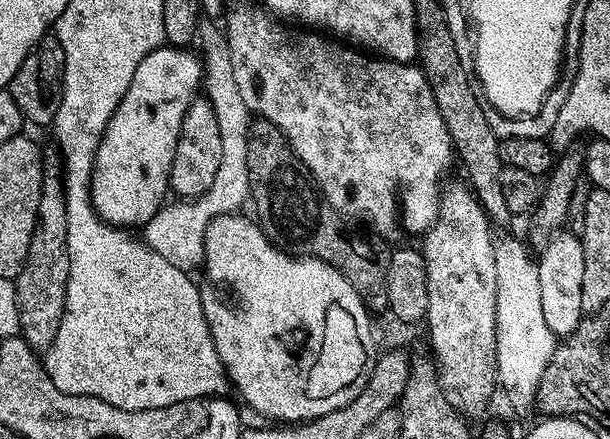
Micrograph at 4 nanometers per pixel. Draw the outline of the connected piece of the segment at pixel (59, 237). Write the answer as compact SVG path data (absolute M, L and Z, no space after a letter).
M47 150L42 168L42 196L38 206L38 225L28 245L28 257L16 280L18 289L18 312L20 313L20 334L26 344L38 353L50 350L56 337L62 315L66 312L66 290L68 289L68 209L64 168L57 150Z

